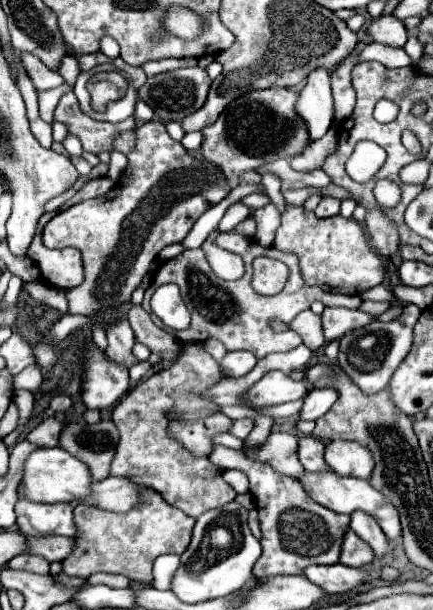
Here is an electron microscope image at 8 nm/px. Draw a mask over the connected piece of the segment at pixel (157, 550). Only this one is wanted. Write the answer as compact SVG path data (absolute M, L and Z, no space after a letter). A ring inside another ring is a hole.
M147 490L143 502L127 514L115 514L101 508L91 508L89 504L75 506L77 522L77 546L73 554L61 562L63 572L69 576L89 578L97 572L125 574L133 582L151 584L153 582L153 562L161 554L183 554L191 542L191 532L195 518L187 516L175 506L169 506L157 492Z

